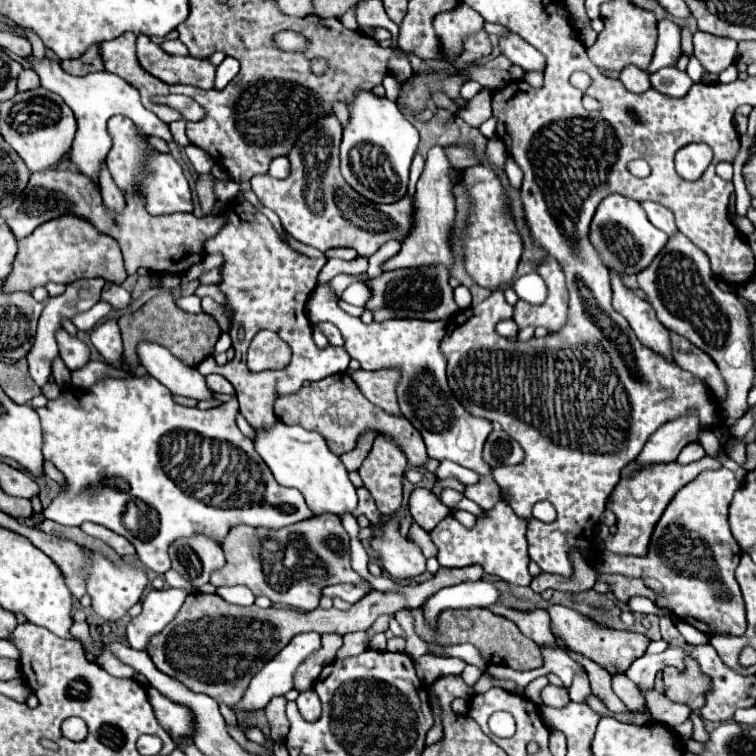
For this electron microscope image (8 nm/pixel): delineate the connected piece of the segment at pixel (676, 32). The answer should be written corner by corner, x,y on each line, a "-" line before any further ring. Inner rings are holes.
662,20
658,24
658,46
656,46
654,58
652,58
650,66
646,68
646,72
652,74
664,66
676,64
680,54
682,54
682,50
680,50
680,28
668,20

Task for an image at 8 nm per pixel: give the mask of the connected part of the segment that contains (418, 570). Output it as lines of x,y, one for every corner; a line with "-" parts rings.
390,516
382,524
382,534
372,538
370,548
378,554
380,566
394,580
412,580
426,570
426,558
418,544
400,534
400,520

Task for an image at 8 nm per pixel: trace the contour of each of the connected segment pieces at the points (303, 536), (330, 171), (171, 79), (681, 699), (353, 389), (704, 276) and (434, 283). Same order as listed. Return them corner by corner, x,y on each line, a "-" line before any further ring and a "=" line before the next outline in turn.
322,514
306,522
296,522
278,530
234,526
222,540
226,564
214,570
210,584
218,586
248,586
256,596
266,596
274,604
286,604
298,610
318,608
322,588
330,584
358,584
362,578
350,568
350,538
334,514
=
326,114
324,118
318,118
308,126
308,130
298,136
296,144
288,152
290,160
290,176
284,180
276,180
272,176
254,176
250,180
251,189
260,204
274,210
284,226
286,232
290,232
298,242
308,244
320,252
326,252
330,248
354,248
360,256
372,256
384,242
388,240
402,240
410,232
410,216
412,216
412,198
402,198
394,204
374,204
356,190
352,190
346,180
340,174
340,140
342,140
342,126
336,118
336,114
=
138,36
136,50
140,66
166,84
192,84
200,88
214,88
216,66
208,58
170,56
148,36
=
686,657
684,672
678,670
663,670
663,683
666,684
666,696
672,702
686,704
692,710
700,710
702,702
706,700
706,690
710,688
710,682
702,678
702,672
695,660
=
346,372
328,376
326,380
312,382
310,386
300,388
294,394
278,396
274,400
274,414
278,416
278,420
282,420
286,424
298,424
306,430
320,432
326,438
330,450
334,450
334,454
338,454
338,456
344,452
350,452
358,444
358,438
364,432
374,430
376,434
394,438
414,468
424,466
428,460
426,446
424,446
418,430
414,430
414,426
404,416
386,414
384,410
374,406
368,398
364,398
364,394
358,390
354,380
=
680,232
670,236
662,254
638,274
638,284
646,292
658,320
668,330
688,338
714,360
726,384
726,400
720,406
722,424
728,428
734,426
736,420
748,412
746,396
754,380
750,322
744,304
734,292
722,292
718,288
718,280
710,270
706,254
=
442,264
404,268
396,272
382,272
378,278
368,280
372,292
366,302
366,310
372,312
374,322
390,318
420,318
420,320
448,320
458,312
454,302
454,288
448,284
448,268

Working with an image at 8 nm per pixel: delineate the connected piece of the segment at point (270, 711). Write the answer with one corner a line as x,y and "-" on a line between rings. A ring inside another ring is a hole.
278,696
274,698
268,706
266,706
266,718
268,718
268,724
270,724
270,736
274,741
280,741
288,734
288,718
284,714
284,708
286,708
286,698
284,696

